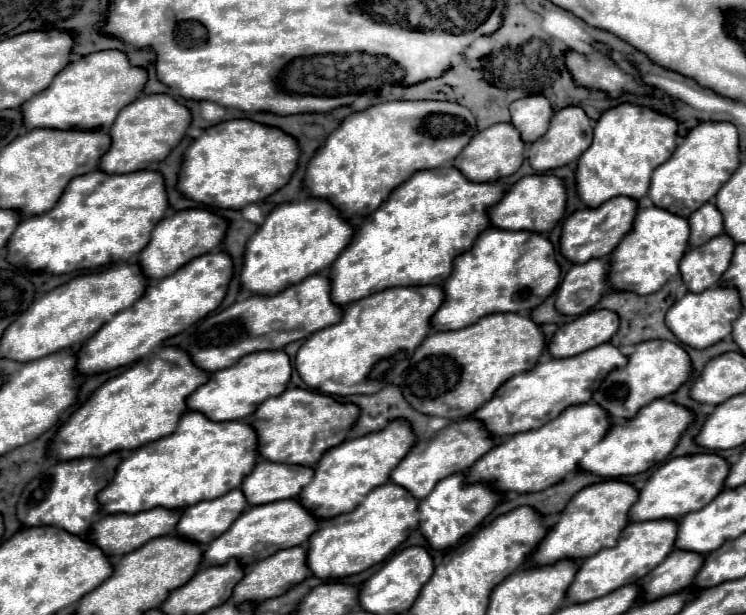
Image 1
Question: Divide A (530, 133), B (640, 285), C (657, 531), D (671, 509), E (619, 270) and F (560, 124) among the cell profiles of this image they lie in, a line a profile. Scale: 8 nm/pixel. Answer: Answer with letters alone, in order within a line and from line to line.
A
B E
C
D
F

